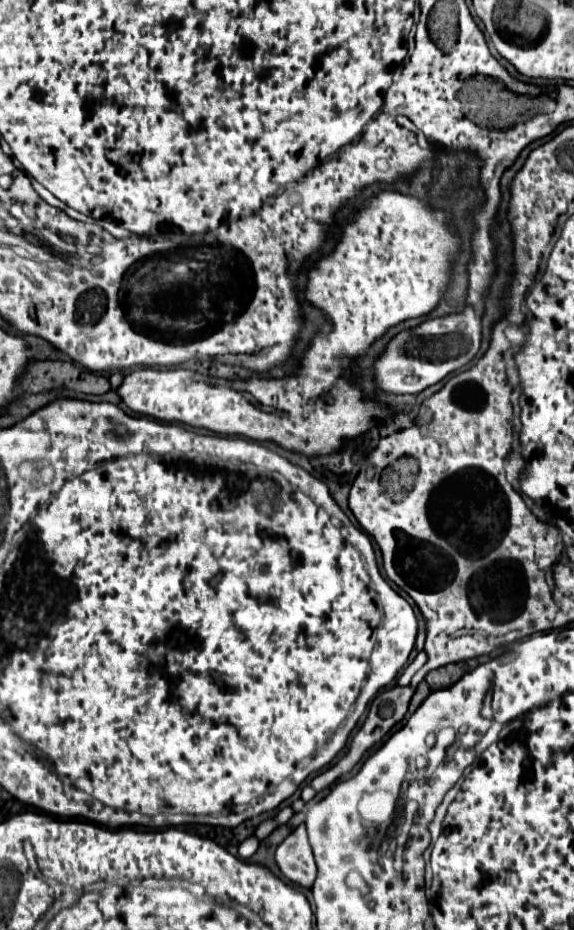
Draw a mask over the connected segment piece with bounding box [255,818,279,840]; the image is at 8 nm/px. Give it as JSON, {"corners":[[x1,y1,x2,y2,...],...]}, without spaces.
{"corners":[[271,818,271,820,265,820,265,822,261,822,261,824,259,824,259,828,255,830,255,838,257,838,257,840,263,840,263,838,267,838,267,836,269,836,269,834,271,834,271,832,277,828,277,826,279,826,279,824,277,824,273,818]]}

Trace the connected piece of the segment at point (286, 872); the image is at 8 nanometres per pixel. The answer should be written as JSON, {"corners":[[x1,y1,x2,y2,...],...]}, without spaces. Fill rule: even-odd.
{"corners":[[301,824,301,826,297,826,297,828,295,828,295,830,293,830,293,832,291,832,291,834,289,834,281,844,279,844,279,848,277,848,277,852,275,852,275,860,272,855,269,860,263,860,263,858,267,856,267,852,265,852,265,848,261,848,261,846,263,845,260,845,256,853,247,860,247,862,262,864,268,867,269,870,280,879,283,880,283,876,285,876,287,880,295,882,296,887,309,901,312,911,315,911,312,891,306,888,311,888,311,886,313,886,313,882,315,882,315,878,317,878,317,866,315,866,315,860,313,860,313,852,311,852,311,846,309,846,309,840,307,840,307,830,305,830,305,826,303,826,303,824]]}

